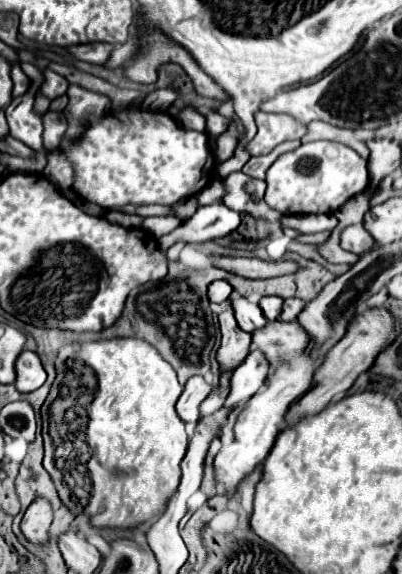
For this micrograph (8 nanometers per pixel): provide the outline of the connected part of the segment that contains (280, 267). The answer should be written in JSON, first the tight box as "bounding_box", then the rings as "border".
{"bounding_box":[209,255,299,279],"border":[[[209,255],[213,265],[233,271],[235,275],[247,279],[261,279],[261,277],[279,277],[297,271],[299,263],[295,261],[263,261],[257,257],[223,257],[223,255]]]}

